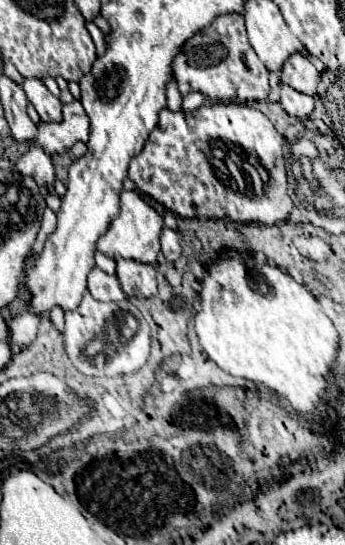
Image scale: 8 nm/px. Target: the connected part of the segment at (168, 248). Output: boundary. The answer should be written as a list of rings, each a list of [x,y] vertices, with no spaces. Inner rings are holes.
[[[162,229],[160,235],[160,245],[162,245],[162,253],[168,261],[176,261],[180,257],[180,245],[178,245],[178,237],[172,229]]]

